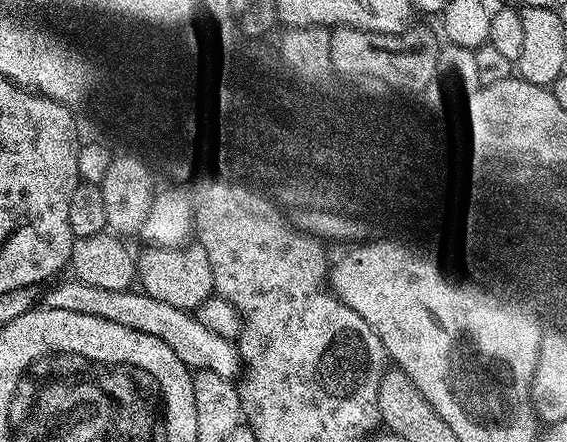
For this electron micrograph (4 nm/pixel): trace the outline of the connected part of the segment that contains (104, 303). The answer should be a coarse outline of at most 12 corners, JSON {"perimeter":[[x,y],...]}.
{"perimeter":[[73,277],[45,306],[160,337],[194,371],[234,379],[235,344],[141,289]]}

